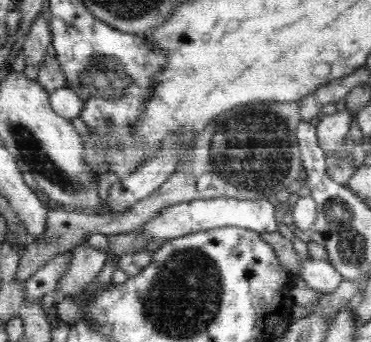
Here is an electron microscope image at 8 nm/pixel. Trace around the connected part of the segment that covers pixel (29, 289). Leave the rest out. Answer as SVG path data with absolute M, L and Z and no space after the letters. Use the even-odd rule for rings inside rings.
M67 251L62 255L57 255L53 260L45 263L24 282L24 297L26 302L40 302L45 294L55 292L55 284L61 280L63 270L68 268L68 264L73 260L73 252Z

